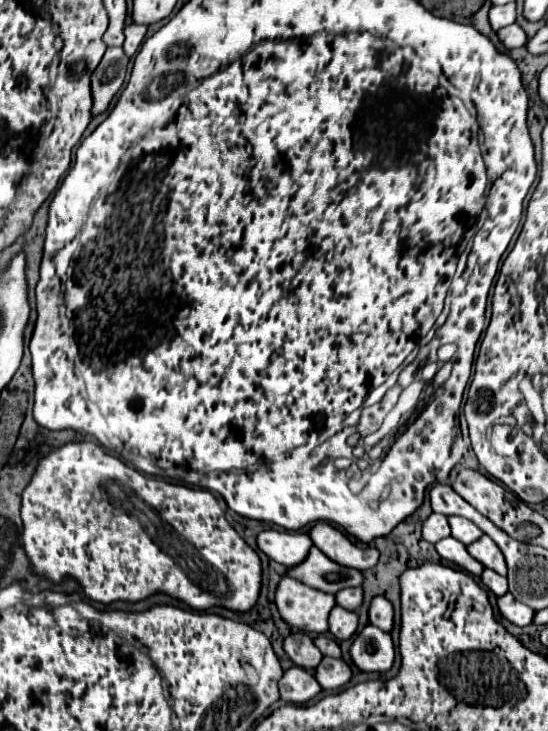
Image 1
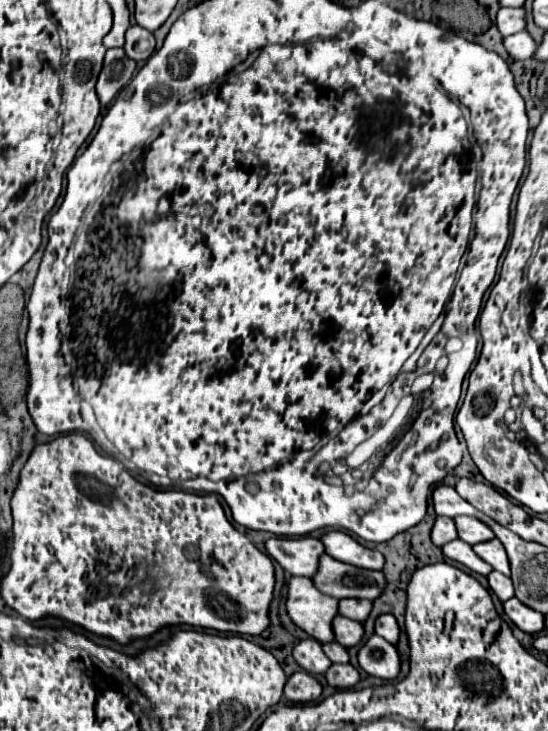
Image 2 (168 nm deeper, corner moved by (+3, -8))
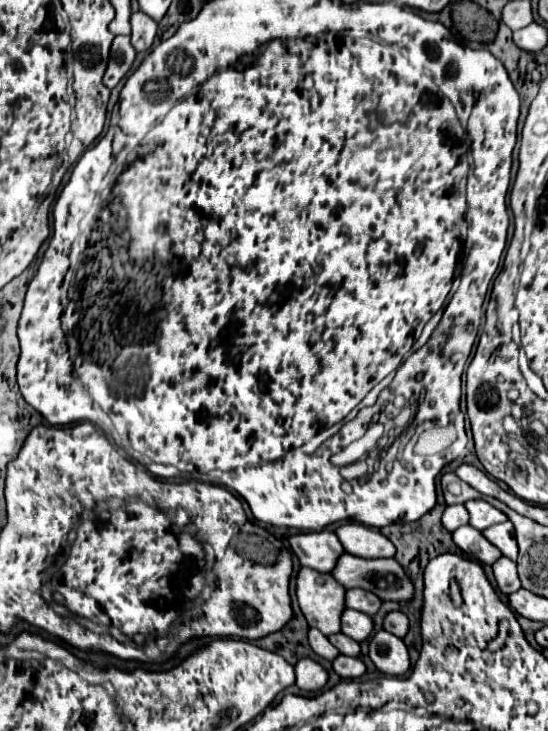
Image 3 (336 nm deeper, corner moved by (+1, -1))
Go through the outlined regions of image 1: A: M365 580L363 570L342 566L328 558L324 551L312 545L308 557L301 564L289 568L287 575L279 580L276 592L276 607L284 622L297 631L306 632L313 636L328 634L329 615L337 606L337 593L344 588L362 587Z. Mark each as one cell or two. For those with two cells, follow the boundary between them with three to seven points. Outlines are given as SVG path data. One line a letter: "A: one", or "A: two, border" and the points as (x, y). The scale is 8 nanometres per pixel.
A: two, border (287, 575), (292, 574), (305, 584), (334, 595)

